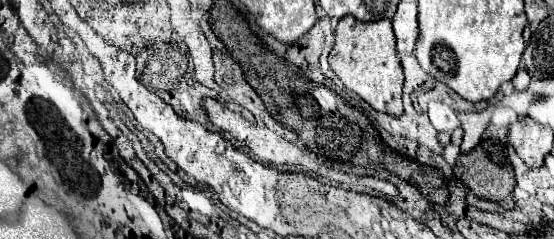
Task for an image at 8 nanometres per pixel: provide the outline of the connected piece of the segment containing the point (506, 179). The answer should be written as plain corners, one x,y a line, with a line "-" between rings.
482,141
476,149
472,149
470,153
462,153
456,161
456,167
454,167
454,177
458,181
462,181
472,193
476,193
480,199
486,199
486,201
494,201
502,207
514,207
514,201
512,201
512,191
514,191
514,185
516,185
516,179
514,179
514,173
512,173
512,165
508,161
508,155
506,155
506,145
502,141

